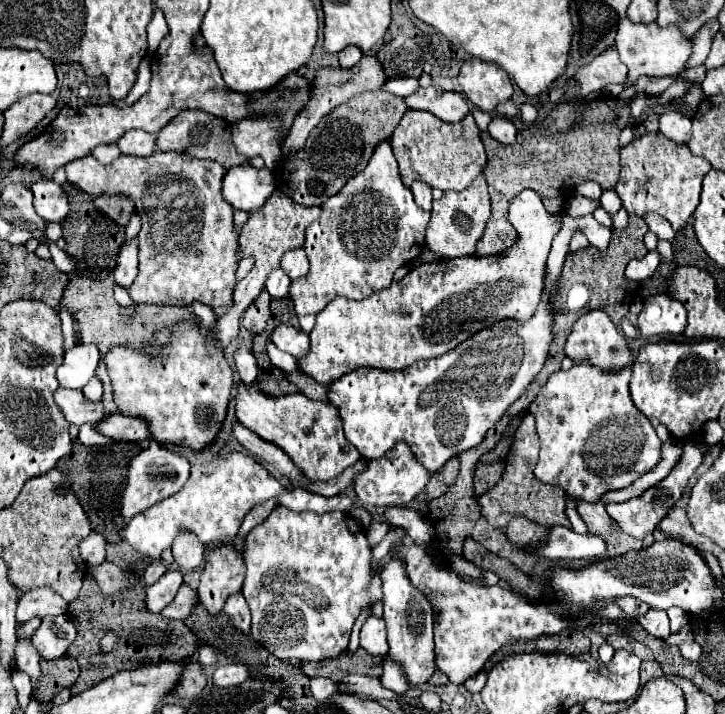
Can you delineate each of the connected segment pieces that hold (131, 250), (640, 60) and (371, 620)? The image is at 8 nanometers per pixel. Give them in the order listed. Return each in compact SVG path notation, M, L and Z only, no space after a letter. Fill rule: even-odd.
M137 239L125 243L117 257L117 285L129 289L137 277Z
M627 17L621 19L617 27L617 39L615 49L619 53L619 59L629 67L627 85L611 84L604 88L604 93L617 97L629 84L635 83L639 77L677 77L685 73L687 61L693 53L693 41L691 37L685 37L677 25L671 27L659 27L657 23L633 23Z
M375 615L367 617L367 621L361 627L361 647L369 655L387 655L389 651L387 629L381 617L375 617Z

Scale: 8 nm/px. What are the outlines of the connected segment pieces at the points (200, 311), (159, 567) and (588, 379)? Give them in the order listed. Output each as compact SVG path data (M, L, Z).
M193 303L193 305L191 305L191 311L193 311L195 315L199 315L199 319L201 319L201 325L205 325L207 329L215 327L215 323L217 323L217 319L219 319L211 307L207 307L207 305L201 305L201 303Z
M153 561L149 567L147 567L147 571L145 571L145 575L143 575L143 581L145 581L145 587L149 587L149 583L153 583L153 581L157 581L163 573L167 571L167 565L163 563L163 561Z
M589 363L573 365L569 371L557 371L541 387L537 399L529 405L535 415L535 431L539 435L541 451L535 467L535 477L543 483L557 485L575 499L597 503L607 491L629 487L637 477L651 471L661 459L661 441L651 421L633 405L629 395L631 365L619 371L607 371Z

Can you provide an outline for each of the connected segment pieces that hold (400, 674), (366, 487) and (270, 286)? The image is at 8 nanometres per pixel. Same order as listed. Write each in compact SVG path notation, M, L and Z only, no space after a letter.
M387 657L385 663L383 663L381 685L383 685L385 689L395 691L395 693L405 693L405 691L413 689L413 685L409 683L409 679L407 679L403 667L401 667L397 661L393 661L391 657Z
M399 441L383 457L369 461L365 471L355 475L353 487L355 487L359 503L363 503L363 505L377 505L377 507L395 505L397 507L397 505L407 505L415 495L419 495L425 489L429 477L431 477L431 473L415 459L409 445Z
M275 269L267 275L265 289L271 297L285 297L289 293L289 283L291 283L291 279L285 275L285 271Z

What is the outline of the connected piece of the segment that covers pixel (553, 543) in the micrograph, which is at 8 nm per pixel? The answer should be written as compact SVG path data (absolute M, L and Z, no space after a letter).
M551 527L549 541L539 543L535 549L547 559L583 559L583 557L601 557L605 553L605 541L597 535L579 535L567 527Z

